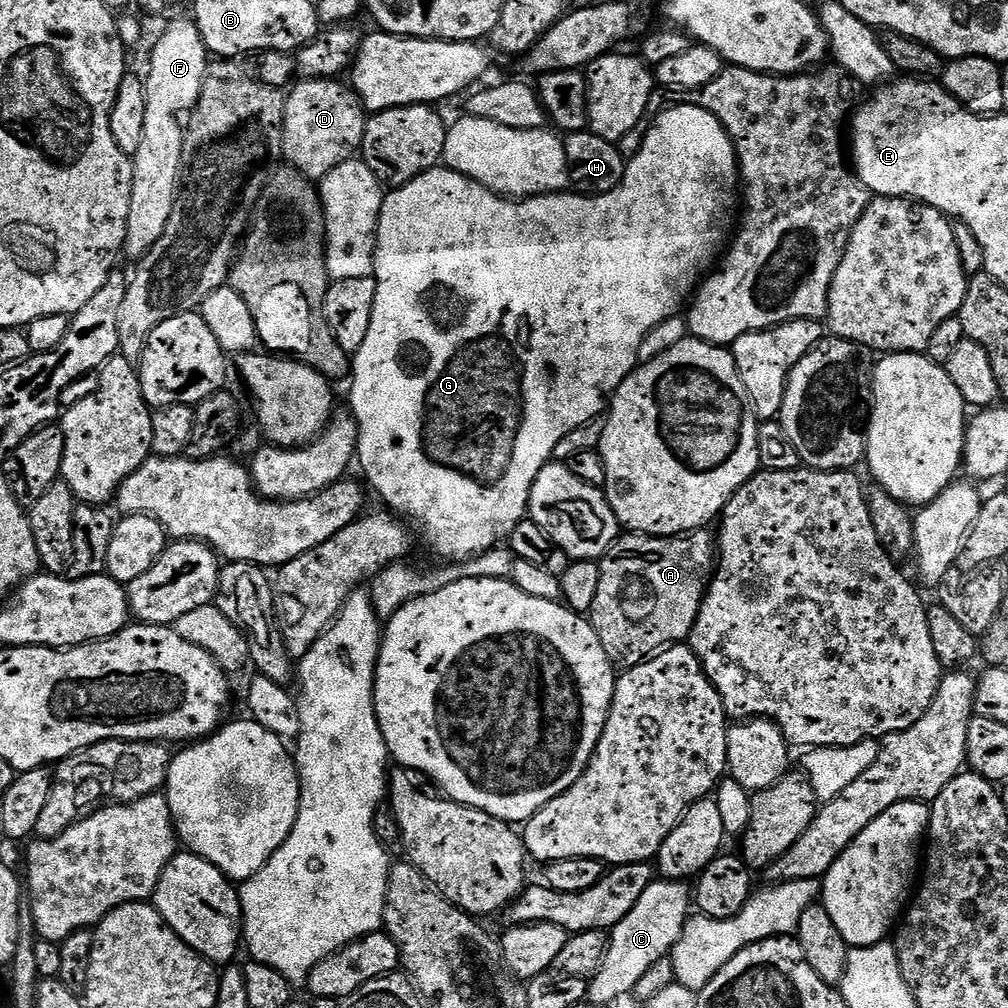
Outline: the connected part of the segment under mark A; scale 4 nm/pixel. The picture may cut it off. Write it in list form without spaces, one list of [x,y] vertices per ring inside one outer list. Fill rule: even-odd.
[[[692,530],[678,536],[624,534],[617,539],[614,551],[599,561],[599,566],[598,594],[590,613],[592,629],[602,642],[602,650],[617,665],[643,664],[657,649],[663,650],[691,637],[714,568],[714,536],[708,530]]]

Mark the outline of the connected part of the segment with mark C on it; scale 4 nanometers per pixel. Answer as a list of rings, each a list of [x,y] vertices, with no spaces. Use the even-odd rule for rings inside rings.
[[[653,879],[650,886],[642,893],[642,898],[618,922],[618,926],[611,929],[607,937],[608,948],[604,952],[602,966],[591,977],[588,985],[588,1000],[596,1004],[608,1004],[611,1000],[620,1000],[632,993],[638,984],[638,978],[654,966],[654,962],[665,959],[678,942],[684,924],[689,918],[690,888],[687,883],[678,880]]]

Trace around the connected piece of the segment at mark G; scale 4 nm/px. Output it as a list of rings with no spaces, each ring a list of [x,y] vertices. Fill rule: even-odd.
[[[688,102],[688,104],[677,103],[674,110],[665,110],[653,120],[656,121],[653,122],[652,129],[649,127],[645,131],[644,141],[638,150],[638,154],[627,161],[624,177],[620,185],[601,196],[589,196],[587,194],[577,194],[572,190],[565,190],[563,192],[545,192],[539,196],[530,196],[521,200],[505,198],[496,192],[491,192],[486,186],[458,174],[453,168],[447,166],[431,168],[429,172],[424,172],[418,178],[406,182],[401,188],[391,189],[385,195],[380,207],[378,226],[376,227],[376,267],[374,269],[376,297],[374,298],[374,314],[370,318],[370,330],[366,334],[366,342],[362,342],[362,346],[350,360],[350,381],[352,380],[352,405],[350,405],[350,411],[358,426],[356,460],[358,461],[358,468],[360,464],[365,478],[368,479],[369,485],[367,484],[367,487],[369,489],[372,487],[389,504],[387,507],[393,513],[399,514],[405,521],[413,520],[420,527],[425,542],[441,556],[441,561],[471,560],[472,557],[480,556],[483,552],[490,552],[493,548],[503,545],[507,541],[508,537],[512,535],[514,526],[518,526],[521,520],[525,519],[528,510],[528,499],[532,493],[534,482],[540,471],[553,459],[558,442],[570,434],[571,431],[574,431],[575,428],[590,423],[605,411],[606,401],[611,397],[612,393],[619,389],[621,382],[626,377],[633,375],[638,364],[640,347],[648,333],[652,332],[662,322],[666,322],[672,316],[677,315],[689,303],[690,297],[698,287],[698,281],[717,263],[718,257],[725,251],[726,245],[729,243],[730,233],[734,228],[732,215],[735,212],[737,215],[738,212],[738,165],[736,163],[736,151],[731,138],[728,137],[727,130],[722,126],[722,122],[718,122],[718,118],[714,118],[714,114],[702,110],[694,102]]]

